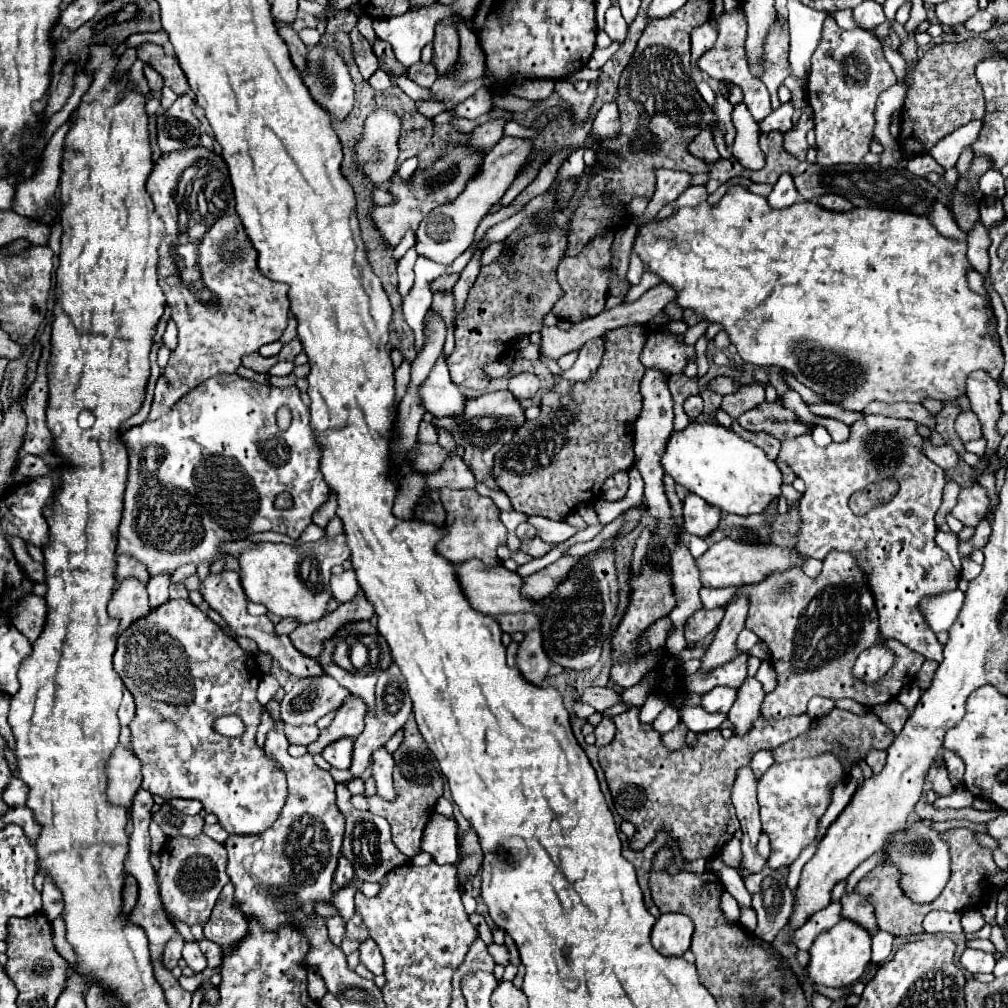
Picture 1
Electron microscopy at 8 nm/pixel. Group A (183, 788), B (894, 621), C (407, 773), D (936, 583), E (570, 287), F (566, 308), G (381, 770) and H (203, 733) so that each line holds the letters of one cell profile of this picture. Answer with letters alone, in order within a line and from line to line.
A H
B D
C
E F
G

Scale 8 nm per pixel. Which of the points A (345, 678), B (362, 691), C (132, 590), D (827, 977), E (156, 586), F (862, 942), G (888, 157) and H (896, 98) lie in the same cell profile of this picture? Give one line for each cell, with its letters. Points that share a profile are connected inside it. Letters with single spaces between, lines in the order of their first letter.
A B
C
D F
E
G H

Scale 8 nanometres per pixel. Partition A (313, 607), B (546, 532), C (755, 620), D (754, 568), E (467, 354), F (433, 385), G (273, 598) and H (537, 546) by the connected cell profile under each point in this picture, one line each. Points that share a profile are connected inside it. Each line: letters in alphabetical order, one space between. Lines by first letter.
A G
B
C
D
E
F
H

